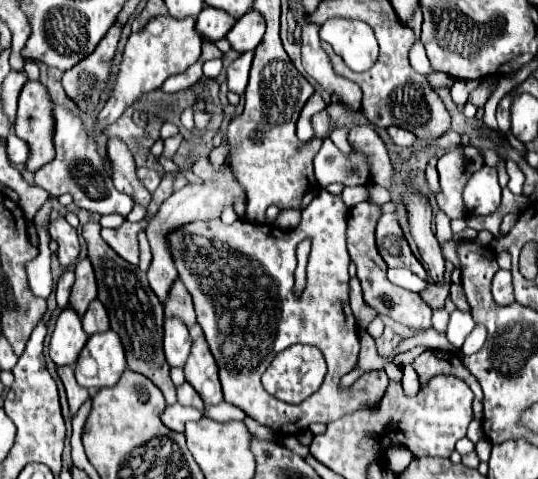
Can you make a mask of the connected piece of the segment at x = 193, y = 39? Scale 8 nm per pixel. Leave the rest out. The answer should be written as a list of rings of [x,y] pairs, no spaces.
[[[156,17],[146,23],[144,29],[132,33],[122,53],[122,61],[118,67],[116,83],[108,97],[108,103],[98,115],[98,127],[106,129],[112,125],[140,95],[160,89],[162,83],[170,75],[184,73],[192,63],[200,57],[202,39],[194,29],[194,19],[172,19],[172,17]]]

